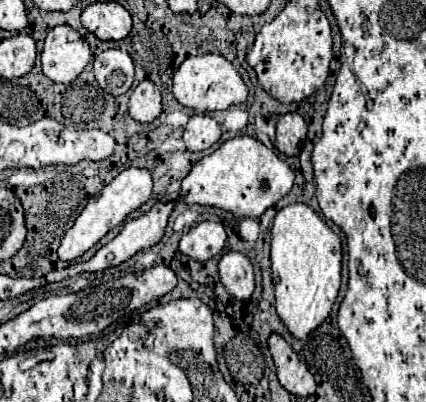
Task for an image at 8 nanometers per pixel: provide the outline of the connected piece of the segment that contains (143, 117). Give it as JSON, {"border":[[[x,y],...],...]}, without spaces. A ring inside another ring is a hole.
{"border":[[[141,81],[133,89],[129,115],[139,123],[149,123],[161,115],[161,91],[153,81]]]}

